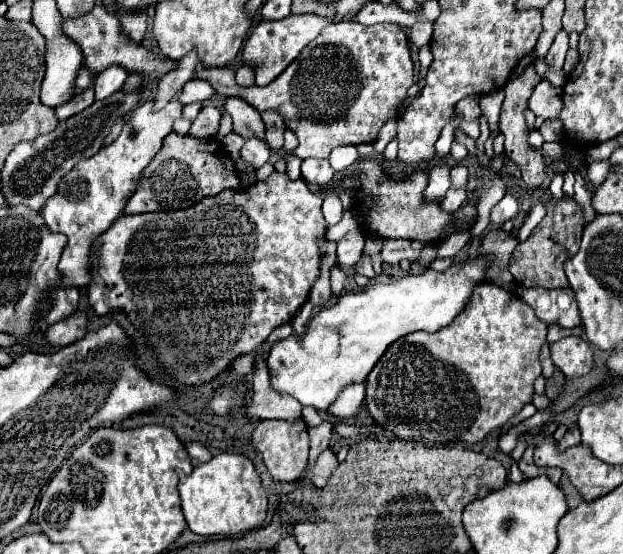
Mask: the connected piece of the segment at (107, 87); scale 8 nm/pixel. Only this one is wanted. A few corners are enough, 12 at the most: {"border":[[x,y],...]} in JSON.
{"border":[[123,66],[105,68],[95,76],[95,100],[117,92],[129,72]]}

